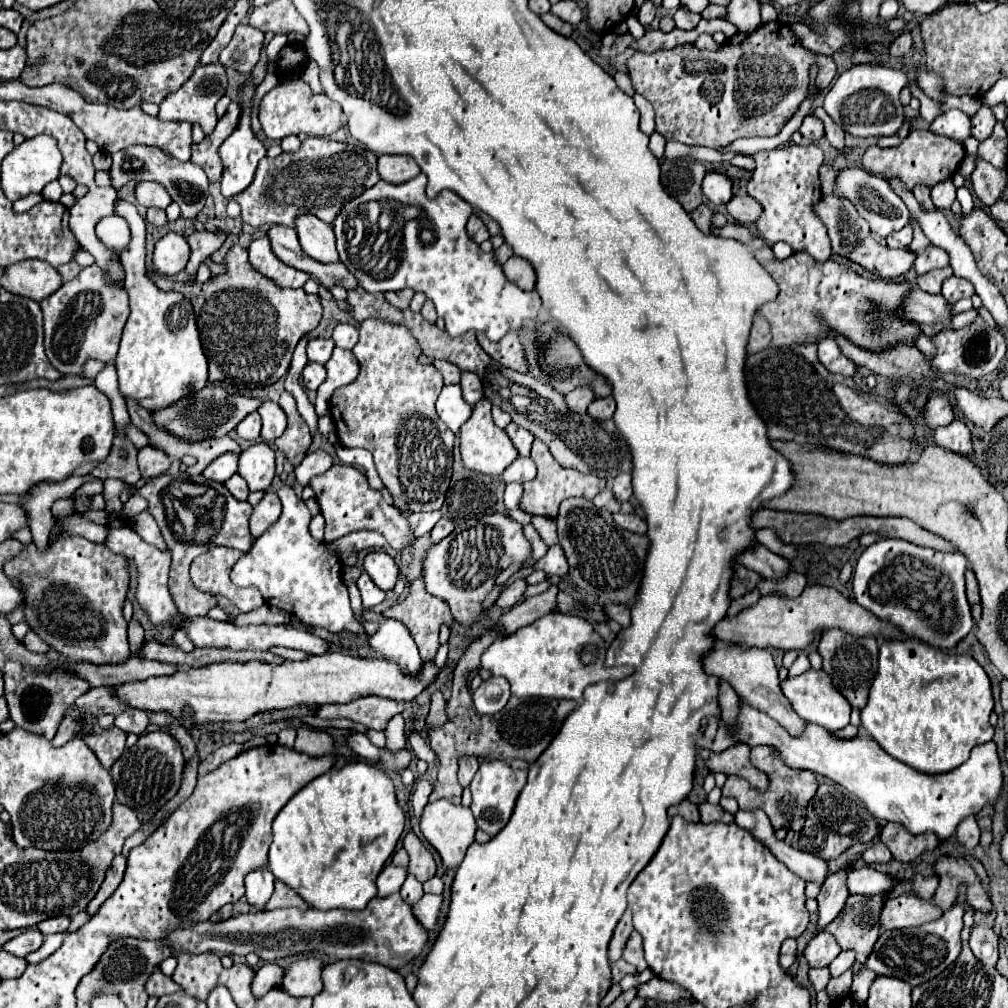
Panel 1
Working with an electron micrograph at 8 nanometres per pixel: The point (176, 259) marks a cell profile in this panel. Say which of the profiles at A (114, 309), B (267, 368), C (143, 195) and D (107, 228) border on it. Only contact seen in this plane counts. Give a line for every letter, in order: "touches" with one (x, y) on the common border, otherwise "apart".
A: apart
B: touches (162, 273)
C: apart
D: apart

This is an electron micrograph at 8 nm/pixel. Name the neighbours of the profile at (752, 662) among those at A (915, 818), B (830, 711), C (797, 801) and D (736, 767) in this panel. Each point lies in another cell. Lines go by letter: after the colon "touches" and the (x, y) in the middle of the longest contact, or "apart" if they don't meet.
A: touches (773, 718)
B: touches (790, 704)
C: apart
D: apart

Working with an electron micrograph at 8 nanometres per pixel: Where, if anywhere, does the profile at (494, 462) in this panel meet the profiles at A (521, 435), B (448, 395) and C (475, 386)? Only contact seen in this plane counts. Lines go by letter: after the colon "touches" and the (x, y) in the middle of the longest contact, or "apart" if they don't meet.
A: touches (511, 441)
B: touches (466, 419)
C: touches (477, 401)

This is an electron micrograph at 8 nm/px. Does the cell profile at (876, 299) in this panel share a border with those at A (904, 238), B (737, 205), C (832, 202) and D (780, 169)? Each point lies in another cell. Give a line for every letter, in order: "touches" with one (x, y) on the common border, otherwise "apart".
A: apart
B: touches (740, 223)
C: touches (886, 280)
D: touches (811, 256)

